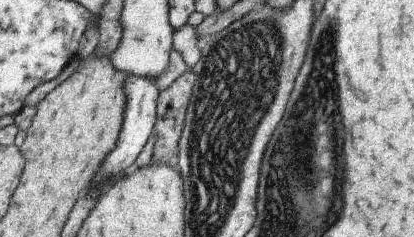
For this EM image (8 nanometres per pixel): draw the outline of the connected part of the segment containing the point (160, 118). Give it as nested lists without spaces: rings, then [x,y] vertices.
[[[189,68],[171,86],[160,92],[154,124],[156,142],[151,159],[153,163],[171,163],[177,168],[178,144],[195,77]]]

